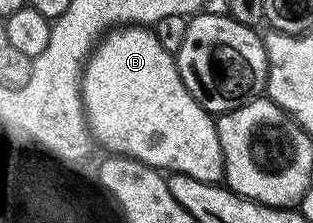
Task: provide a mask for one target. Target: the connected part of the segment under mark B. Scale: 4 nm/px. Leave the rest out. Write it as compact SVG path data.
M141 25L115 27L94 46L82 71L82 106L86 109L86 124L93 140L111 154L131 157L159 171L192 175L192 179L221 182L226 164L220 151L215 118L192 99L188 87L180 79L175 54L160 47L153 28Z

